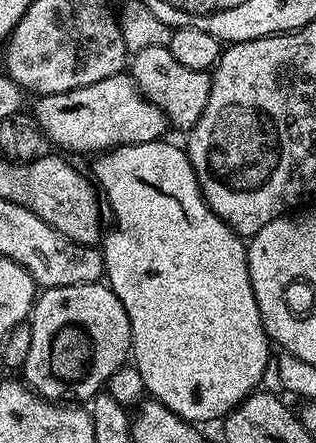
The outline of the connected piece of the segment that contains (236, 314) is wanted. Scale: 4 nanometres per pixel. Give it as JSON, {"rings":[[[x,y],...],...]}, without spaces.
{"rings":[[[169,139],[139,143],[138,145],[121,145],[117,149],[107,149],[96,158],[93,165],[92,180],[103,198],[104,204],[113,212],[113,230],[106,232],[103,237],[103,256],[105,259],[105,276],[113,294],[123,303],[123,311],[127,311],[127,319],[131,323],[133,348],[131,350],[132,364],[137,366],[142,377],[147,382],[147,389],[156,400],[162,401],[172,413],[192,419],[194,422],[213,421],[224,418],[225,414],[244,401],[250,393],[258,388],[257,385],[265,377],[265,368],[270,368],[269,349],[271,342],[265,328],[263,319],[259,315],[259,307],[255,303],[255,291],[251,287],[251,275],[247,267],[246,242],[233,230],[211,207],[205,202],[201,188],[197,182],[195,171],[189,162],[189,154],[184,148],[172,145]]]}

